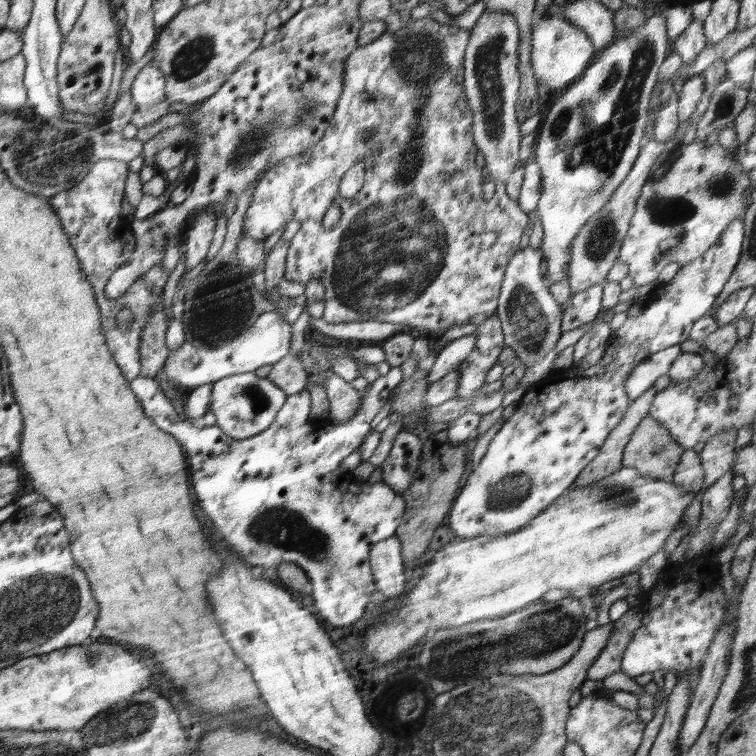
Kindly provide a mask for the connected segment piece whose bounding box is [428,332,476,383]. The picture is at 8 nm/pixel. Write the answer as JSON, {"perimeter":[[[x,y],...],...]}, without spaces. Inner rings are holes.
{"perimeter":[[[475,332],[470,335],[450,341],[438,351],[435,364],[430,371],[430,382],[436,382],[450,371],[456,369],[461,362],[474,350],[476,342]]]}

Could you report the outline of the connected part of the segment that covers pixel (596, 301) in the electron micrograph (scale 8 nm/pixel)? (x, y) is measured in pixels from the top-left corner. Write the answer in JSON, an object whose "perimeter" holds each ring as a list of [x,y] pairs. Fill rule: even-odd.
{"perimeter":[[[603,283],[593,284],[590,288],[571,296],[567,307],[562,312],[561,331],[570,332],[593,320],[602,310]]]}

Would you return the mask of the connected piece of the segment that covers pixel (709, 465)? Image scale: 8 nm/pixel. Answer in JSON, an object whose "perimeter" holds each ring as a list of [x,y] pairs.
{"perimeter":[[[725,430],[710,438],[703,444],[700,451],[702,467],[704,468],[704,489],[714,485],[718,479],[722,479],[732,467],[736,450],[736,431]]]}

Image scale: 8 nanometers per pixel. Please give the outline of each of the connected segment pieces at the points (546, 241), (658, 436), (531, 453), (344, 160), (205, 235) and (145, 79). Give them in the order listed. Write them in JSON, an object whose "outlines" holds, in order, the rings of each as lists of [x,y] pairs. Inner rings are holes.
{"outlines":[[[[650,15],[646,18],[646,22],[642,26],[636,28],[632,33],[626,37],[614,40],[608,47],[602,49],[598,55],[596,55],[595,61],[591,62],[591,65],[587,68],[587,73],[584,76],[580,76],[578,80],[572,81],[568,85],[568,89],[562,93],[552,108],[548,110],[548,116],[541,121],[541,125],[538,127],[540,134],[538,134],[538,140],[535,144],[533,153],[535,154],[535,161],[539,164],[541,170],[542,188],[539,201],[537,202],[536,212],[537,218],[540,218],[540,224],[542,224],[543,238],[540,244],[540,248],[544,251],[544,262],[546,262],[546,272],[543,275],[546,286],[550,284],[556,284],[557,282],[565,282],[569,274],[570,265],[570,247],[572,242],[580,229],[590,220],[591,216],[598,214],[602,207],[610,200],[614,191],[622,184],[622,181],[628,176],[636,157],[639,155],[640,149],[643,147],[642,140],[644,139],[644,129],[647,127],[647,118],[650,116],[650,102],[654,91],[656,90],[656,77],[658,74],[658,68],[662,64],[662,60],[666,58],[668,54],[668,38],[666,38],[666,27],[664,26],[664,16]]],[[[648,416],[628,441],[622,467],[635,467],[653,480],[671,482],[683,451],[662,423]]],[[[743,214],[732,221],[724,229],[715,246],[701,259],[680,266],[672,280],[658,287],[658,291],[654,292],[652,298],[646,302],[642,314],[627,317],[616,332],[612,331],[600,363],[587,369],[572,365],[563,371],[552,370],[547,376],[529,386],[518,401],[516,411],[492,438],[488,452],[484,454],[480,464],[470,471],[468,479],[465,480],[463,493],[456,498],[451,518],[448,518],[448,526],[456,536],[474,538],[478,535],[492,536],[523,529],[575,483],[579,474],[602,452],[607,438],[622,421],[631,404],[624,388],[630,372],[655,352],[688,340],[694,322],[700,320],[710,308],[715,306],[742,257],[745,217]]],[[[428,16],[416,20],[412,24],[404,24],[396,33],[387,31],[382,37],[364,47],[358,46],[346,59],[343,78],[344,88],[334,110],[331,127],[324,133],[323,139],[303,153],[298,153],[296,156],[286,158],[286,160],[274,165],[257,182],[252,201],[245,213],[241,236],[265,240],[275,230],[280,230],[284,224],[291,221],[300,222],[299,231],[289,242],[284,277],[304,284],[312,278],[322,281],[325,288],[324,302],[326,303],[321,318],[324,322],[338,324],[339,322],[376,320],[378,322],[411,325],[425,333],[442,334],[453,326],[458,326],[458,324],[476,324],[478,326],[482,325],[488,318],[496,316],[503,278],[506,276],[507,266],[511,263],[512,258],[519,253],[518,246],[520,246],[522,232],[526,228],[528,216],[524,214],[524,210],[517,199],[510,198],[504,192],[502,181],[495,183],[495,193],[492,198],[489,200],[482,198],[484,174],[476,170],[478,152],[476,152],[476,145],[472,136],[472,117],[474,114],[468,108],[464,86],[463,62],[470,37],[471,34],[468,29],[438,23]],[[367,132],[371,132],[371,137],[365,142]],[[358,162],[364,162],[363,186],[354,197],[343,198],[338,193],[340,180],[342,180],[344,173]],[[330,206],[338,206],[342,215],[332,230],[324,230],[322,218]]],[[[204,211],[193,222],[192,227],[186,231],[184,244],[186,257],[185,274],[199,264],[207,256],[210,244],[212,243],[216,227],[216,215]]],[[[153,59],[136,75],[130,94],[138,108],[137,112],[148,112],[166,99],[166,78],[160,67],[153,66]]]]}

